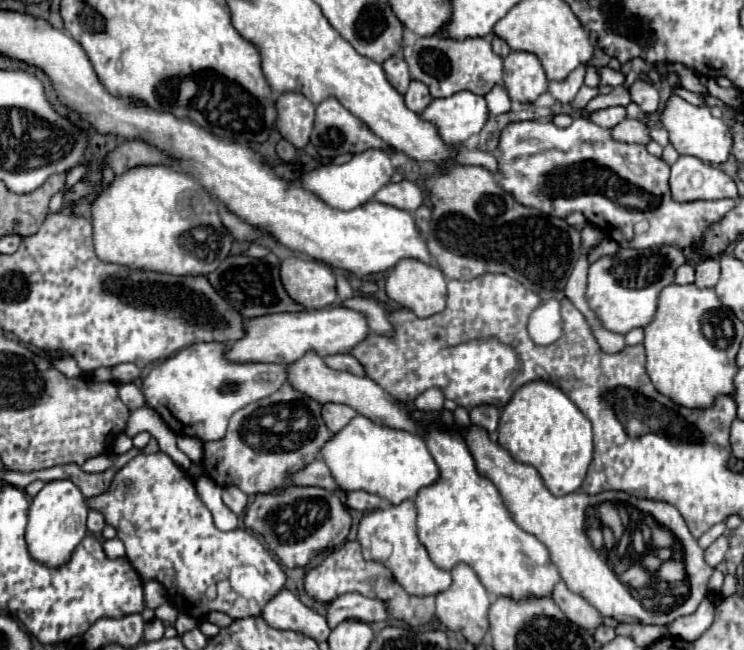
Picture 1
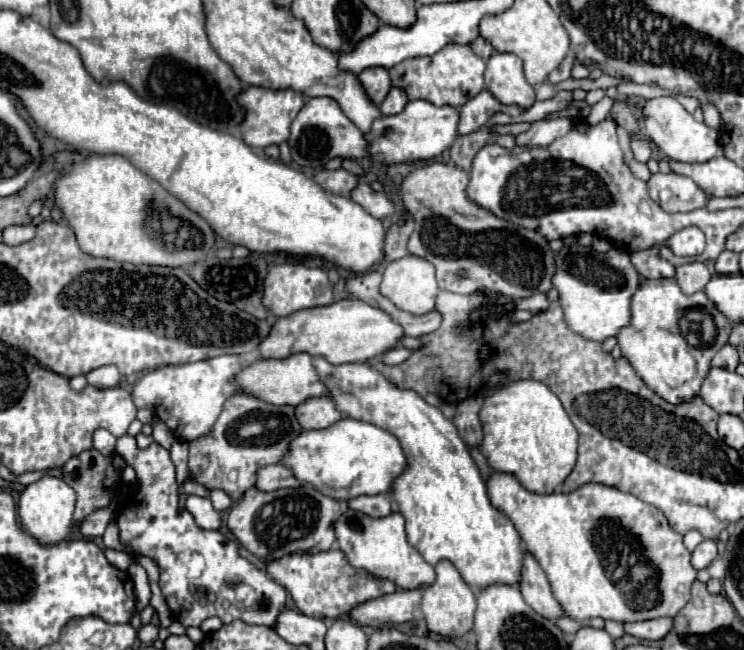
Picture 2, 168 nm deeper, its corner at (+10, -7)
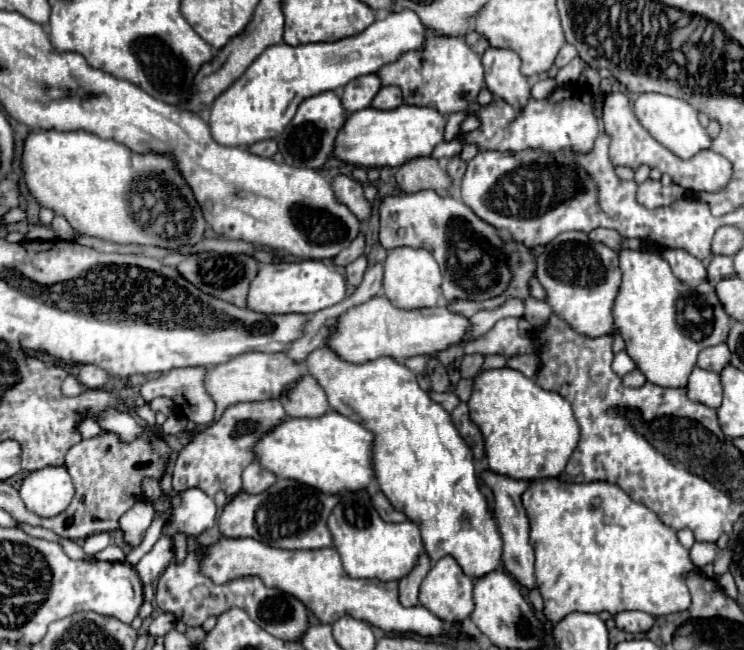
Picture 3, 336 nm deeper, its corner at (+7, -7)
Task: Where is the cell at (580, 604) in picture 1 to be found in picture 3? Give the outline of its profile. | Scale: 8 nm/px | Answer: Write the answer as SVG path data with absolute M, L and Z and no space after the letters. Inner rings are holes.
M484 472L482 478L492 488L494 498L496 498L494 514L496 514L496 522L498 522L498 528L500 528L500 534L504 540L504 570L514 578L516 584L520 584L526 592L530 592L530 590L538 588L538 584L536 584L536 576L534 576L534 548L528 540L528 518L526 518L526 512L520 502L520 496L522 496L524 488L528 488L528 482L512 480L508 476L500 476L494 472Z

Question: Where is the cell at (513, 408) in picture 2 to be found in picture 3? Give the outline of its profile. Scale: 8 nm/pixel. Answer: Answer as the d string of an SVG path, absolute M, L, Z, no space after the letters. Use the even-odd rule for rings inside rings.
M498 368L478 374L468 406L486 442L488 468L496 474L526 482L558 478L578 446L580 428L570 404L558 392L540 388L516 370Z

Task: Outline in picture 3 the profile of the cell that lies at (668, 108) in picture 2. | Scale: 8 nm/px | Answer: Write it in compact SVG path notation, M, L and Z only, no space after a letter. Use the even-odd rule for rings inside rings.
M640 94L634 102L634 114L640 120L640 124L672 154L676 154L682 160L690 160L702 150L708 150L712 144L712 138L708 136L708 130L698 122L698 112L688 102L668 96L668 94Z

